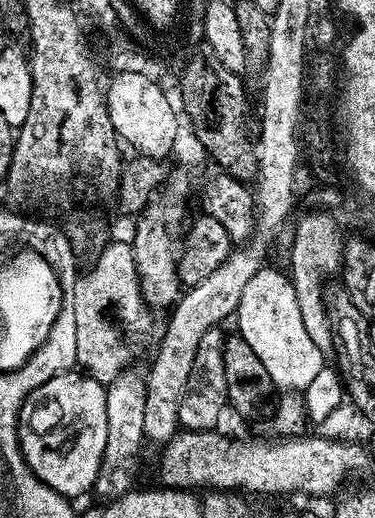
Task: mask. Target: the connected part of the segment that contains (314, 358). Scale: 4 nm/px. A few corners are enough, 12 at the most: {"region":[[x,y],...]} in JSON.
{"region":[[264,265],[244,288],[238,334],[283,391],[325,365],[290,278]]}

